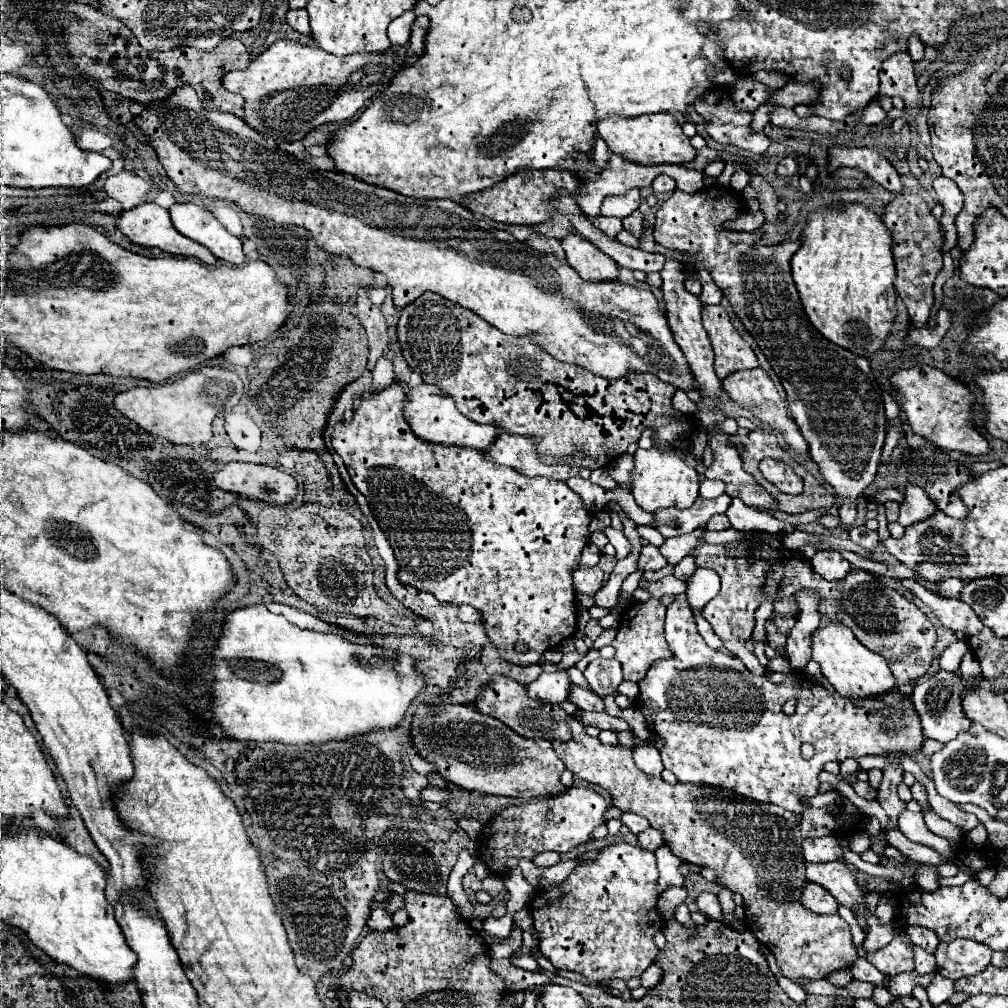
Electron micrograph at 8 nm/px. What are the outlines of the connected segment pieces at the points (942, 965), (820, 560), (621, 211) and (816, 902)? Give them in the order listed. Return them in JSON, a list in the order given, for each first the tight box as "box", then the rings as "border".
[{"box":[936,939,992,981],"border":[[[972,939],[940,943],[936,949],[938,973],[952,981],[982,973],[990,965],[990,957],[992,949]]]},{"box":[810,551,852,581],"border":[[[818,551],[810,559],[810,565],[818,575],[822,575],[828,581],[838,581],[852,569],[852,565],[846,559],[842,559],[842,555],[836,551]]]},{"box":[602,189,640,217],"border":[[[640,189],[626,191],[624,195],[610,195],[602,203],[602,215],[608,217],[628,217],[632,211],[636,211],[640,205]]]},{"box":[800,883,838,913],"border":[[[808,883],[804,885],[804,891],[800,895],[800,903],[804,903],[808,909],[816,911],[816,913],[824,913],[824,911],[836,911],[838,903],[836,899],[820,885],[816,883]]]}]

